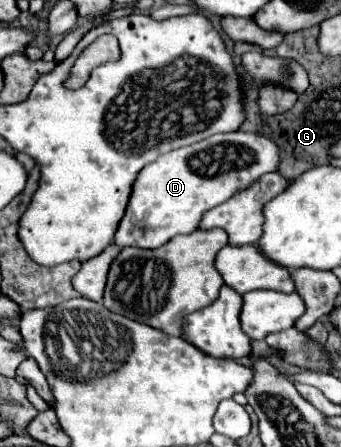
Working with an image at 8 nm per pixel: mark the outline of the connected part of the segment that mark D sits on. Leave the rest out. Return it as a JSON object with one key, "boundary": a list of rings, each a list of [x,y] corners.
{"boundary":[[[241,130],[215,134],[203,142],[159,156],[159,160],[147,164],[135,178],[127,210],[115,232],[115,244],[119,248],[159,248],[177,234],[197,230],[203,212],[229,200],[259,176],[275,172],[277,162],[279,150],[269,138]]]}

